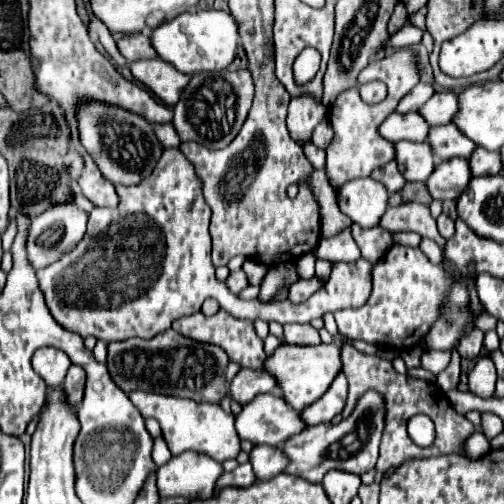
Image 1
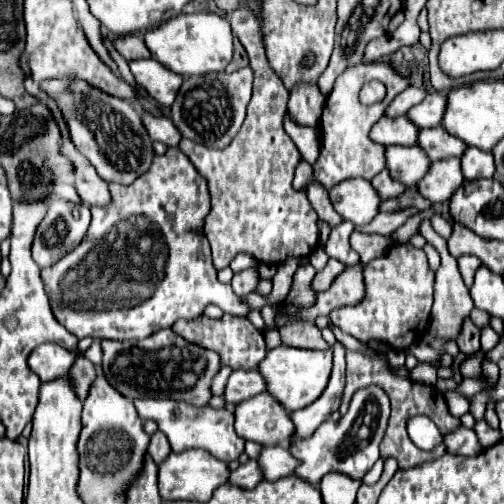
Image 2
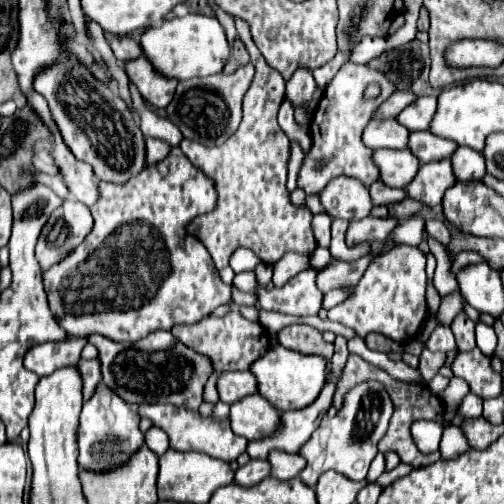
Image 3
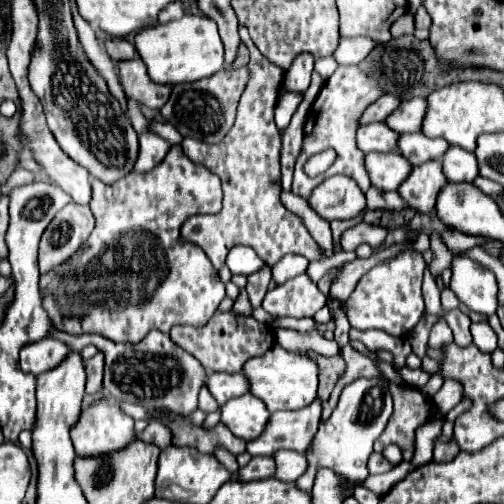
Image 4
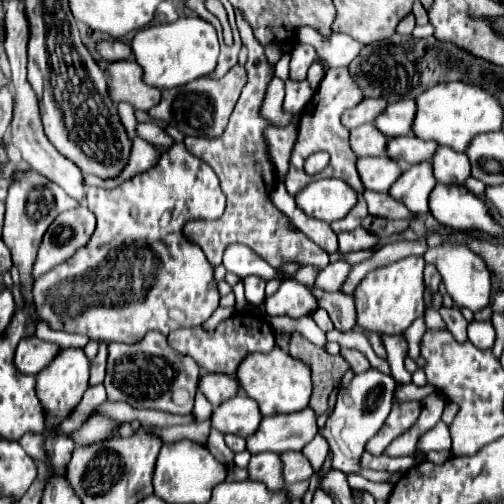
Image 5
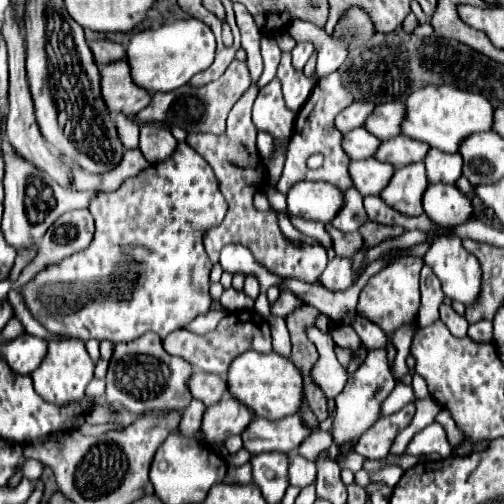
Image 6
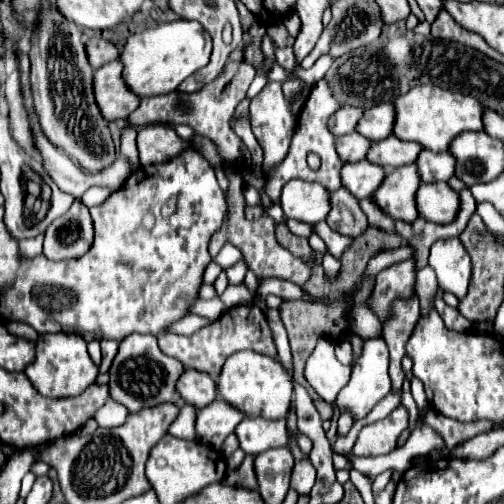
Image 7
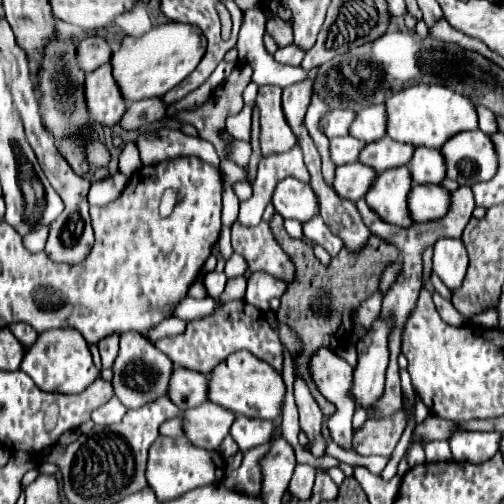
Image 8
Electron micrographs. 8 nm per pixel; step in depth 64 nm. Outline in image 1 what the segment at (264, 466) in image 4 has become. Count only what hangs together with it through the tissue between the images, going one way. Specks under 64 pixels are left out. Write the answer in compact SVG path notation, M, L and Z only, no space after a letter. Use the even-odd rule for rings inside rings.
M242 464L232 472L224 472L220 476L220 480L216 480L214 494L220 492L220 488L224 488L224 486L242 486L242 488L250 486L250 484L254 484L254 480L256 480L256 476L252 472L252 466L250 464Z

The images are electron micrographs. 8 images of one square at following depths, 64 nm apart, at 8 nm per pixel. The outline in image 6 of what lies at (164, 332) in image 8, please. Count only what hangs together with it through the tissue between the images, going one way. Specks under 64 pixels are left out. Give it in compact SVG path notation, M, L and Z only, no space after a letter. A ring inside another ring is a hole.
M220 308L220 310L212 310L212 312L208 312L206 316L198 316L196 320L192 320L186 328L192 330L192 332L196 332L196 334L212 332L212 330L218 326L218 322L220 322L226 314L230 314L230 310L224 310L224 308Z

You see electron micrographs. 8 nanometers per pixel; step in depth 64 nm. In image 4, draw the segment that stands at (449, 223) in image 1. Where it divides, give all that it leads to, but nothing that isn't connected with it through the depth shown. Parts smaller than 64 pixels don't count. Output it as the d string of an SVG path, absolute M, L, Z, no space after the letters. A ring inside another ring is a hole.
M440 232L430 234L430 248L434 251L434 259L430 262L430 270L434 274L434 280L437 280L443 271L450 268L454 253L442 242Z

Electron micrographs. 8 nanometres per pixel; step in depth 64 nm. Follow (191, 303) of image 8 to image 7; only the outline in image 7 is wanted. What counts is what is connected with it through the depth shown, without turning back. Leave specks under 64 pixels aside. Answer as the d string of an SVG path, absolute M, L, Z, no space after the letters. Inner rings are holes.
M214 298L214 300L200 300L190 314L200 314L204 318L212 318L212 320L218 320L220 314L224 314L226 306L222 304L220 298Z

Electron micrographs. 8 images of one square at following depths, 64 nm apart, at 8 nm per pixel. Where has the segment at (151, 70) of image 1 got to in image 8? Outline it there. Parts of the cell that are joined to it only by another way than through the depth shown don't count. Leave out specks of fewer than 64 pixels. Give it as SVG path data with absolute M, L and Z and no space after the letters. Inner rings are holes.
M104 64L104 66L100 66L98 70L94 70L86 76L86 100L88 100L90 116L92 116L92 120L96 120L96 124L114 126L114 124L120 122L120 118L126 112L126 100L120 96L120 88L118 88L118 84L112 76L110 64Z

